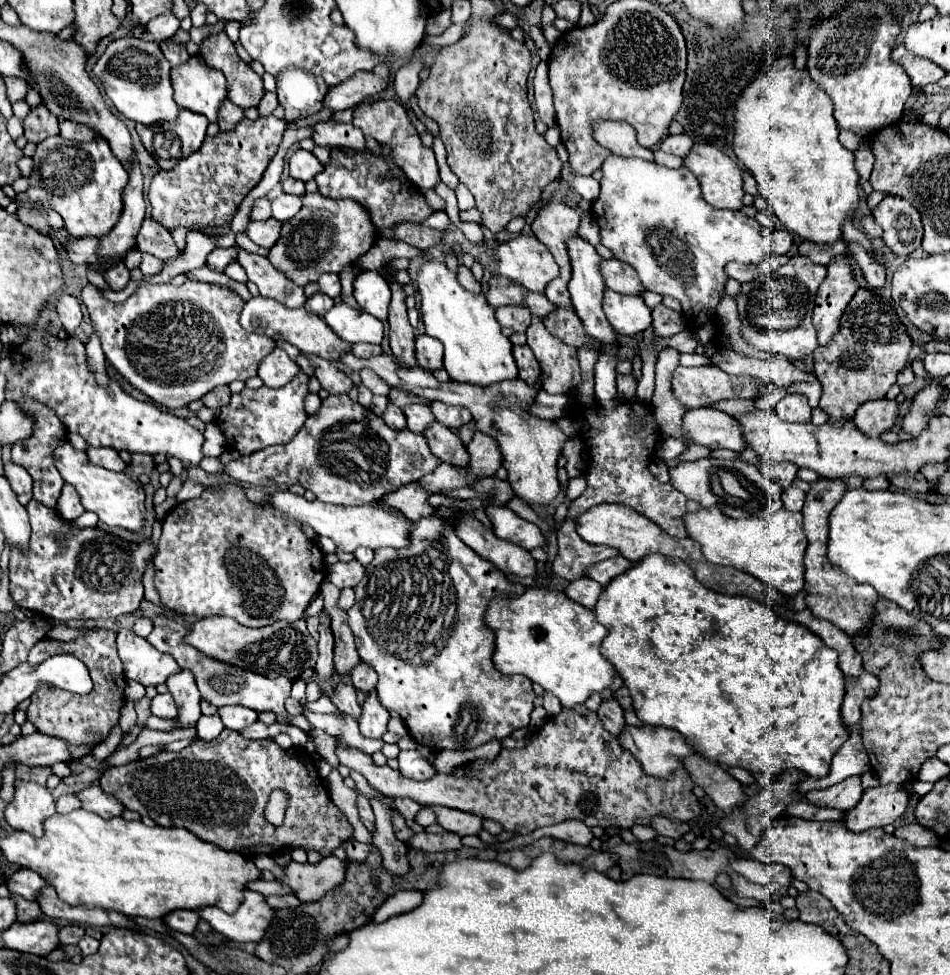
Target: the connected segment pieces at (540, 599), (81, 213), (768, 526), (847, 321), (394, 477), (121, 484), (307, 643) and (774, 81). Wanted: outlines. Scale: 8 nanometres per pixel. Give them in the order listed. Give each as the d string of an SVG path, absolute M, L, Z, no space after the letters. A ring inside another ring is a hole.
M528 587L516 599L496 597L486 611L486 621L496 633L496 669L504 675L526 675L556 695L566 709L586 703L592 693L610 689L618 677L616 667L600 653L608 629L598 625L594 611L570 601L562 591Z
M60 135L42 141L34 153L34 171L26 193L16 195L18 207L48 205L56 209L72 237L104 237L118 223L124 203L122 193L128 183L128 173L112 155L104 139L88 143L66 141Z
M700 509L696 513L684 515L684 525L688 537L702 545L704 557L716 565L730 565L740 571L746 571L770 587L794 597L804 589L804 553L806 553L806 537L804 537L804 519L802 513L778 511L768 519L730 519L722 515L720 509Z
M858 289L840 319L840 331L832 337L830 345L814 351L814 373L822 383L820 409L828 415L828 423L848 423L854 419L858 405L886 397L890 385L896 383L896 375L908 361L910 345L906 327L890 303L876 291Z
M342 393L342 395L328 395L322 401L320 411L304 421L302 429L296 433L296 437L290 443L272 445L272 447L260 449L258 453L250 453L236 461L230 461L226 465L226 473L242 483L260 485L260 487L290 487L294 483L300 483L304 489L310 489L316 495L316 499L326 503L366 505L370 501L382 499L382 495L392 493L402 485L418 481L422 473L430 473L430 469L438 467L438 461L440 459L430 451L422 435L416 435L408 429L404 431L390 429L382 417L378 417L370 409L364 409L360 403L354 403L346 393ZM350 451L360 451L366 457L370 469L352 467L352 461L348 459L348 455L336 455L336 453L350 453Z
M64 443L56 449L56 467L58 467L60 475L64 477L64 481L76 487L86 511L94 511L100 517L100 521L104 521L108 527L122 527L122 529L128 529L134 533L144 531L144 523L146 523L144 499L146 499L146 495L138 481L132 481L124 473L116 473L116 471L108 471L104 467L92 465L88 461L86 453L74 449L70 443Z
M206 617L192 625L184 641L196 647L200 653L204 653L210 659L216 659L252 673L260 673L272 679L278 675L296 679L306 667L314 667L314 661L318 659L316 641L308 633L304 619L298 619L294 623L276 621L270 627L250 629L230 617Z
M782 57L774 63L774 71L756 77L750 89L742 93L736 111L734 153L756 177L760 195L770 203L782 225L812 243L832 245L842 239L842 225L856 217L860 205L858 171L854 169L854 155L838 141L838 123L832 117L832 101L814 85L808 71L794 69L794 63Z

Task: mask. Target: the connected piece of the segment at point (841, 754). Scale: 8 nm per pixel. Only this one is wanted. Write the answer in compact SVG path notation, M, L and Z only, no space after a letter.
M856 725L856 729L852 729L852 735L838 749L830 766L832 769L826 777L818 779L808 777L802 781L799 785L800 793L806 794L811 790L825 789L838 781L852 777L852 775L862 775L870 769L870 759L868 759L864 745L862 745L862 739L860 739L860 725Z

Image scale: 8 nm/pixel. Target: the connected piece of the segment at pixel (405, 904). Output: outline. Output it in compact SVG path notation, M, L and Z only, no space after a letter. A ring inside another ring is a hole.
M398 891L396 895L388 897L374 913L374 919L376 921L384 921L392 915L398 915L398 913L406 913L414 907L418 907L422 901L422 893L418 891Z

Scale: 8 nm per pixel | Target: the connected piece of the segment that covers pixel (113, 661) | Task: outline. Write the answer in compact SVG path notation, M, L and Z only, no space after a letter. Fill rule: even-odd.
M90 629L84 635L80 635L76 641L70 641L70 643L56 641L56 639L42 639L30 649L28 661L38 665L38 661L44 661L58 653L70 653L70 655L78 657L80 661L84 661L86 667L90 669L94 689L92 689L92 693L86 694L86 697L78 697L76 694L57 687L44 685L30 699L32 703L28 707L28 721L32 721L34 727L42 733L66 739L66 743L70 745L70 751L74 753L74 761L78 761L80 757L84 757L88 753L88 741L86 741L88 731L102 731L104 733L102 737L106 737L110 727L118 723L120 707L124 705L126 681L124 681L124 673L122 673L122 661L116 651L116 633L110 629Z

